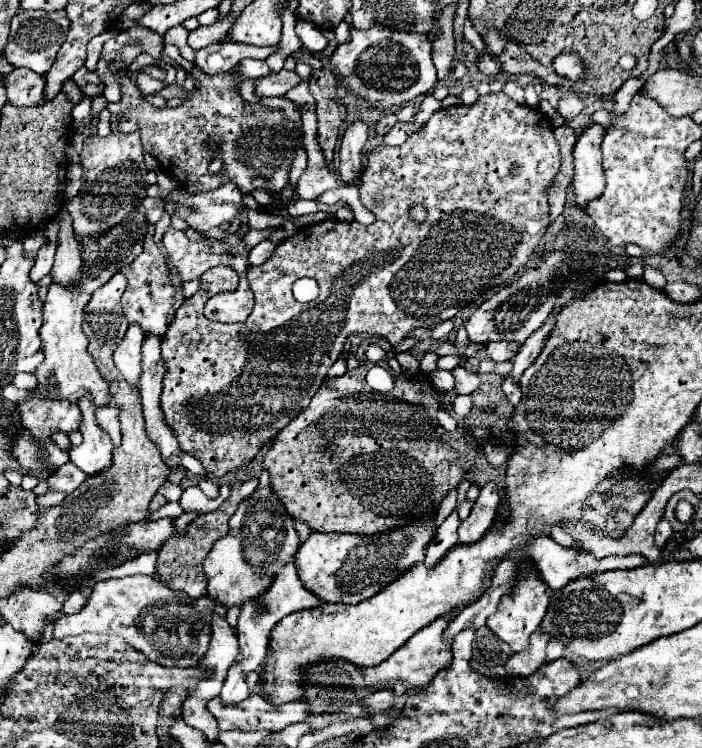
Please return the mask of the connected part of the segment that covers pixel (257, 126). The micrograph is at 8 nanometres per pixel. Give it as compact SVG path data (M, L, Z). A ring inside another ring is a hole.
M126 67L122 71L118 69L116 75L122 99L118 103L108 103L106 109L112 115L120 117L118 131L139 132L144 153L154 155L164 171L172 175L182 187L194 187L194 191L212 191L226 179L230 179L238 185L242 193L250 195L256 187L264 187L266 191L278 191L286 185L296 149L296 135L292 123L278 109L262 109L254 115L242 115L244 99L236 91L236 81L232 73L204 75L198 67L192 67L194 91L190 95L190 101L182 103L182 107L154 107L146 101L146 95L130 79L130 71ZM208 139L214 139L220 147L220 159L226 161L224 175L208 173Z

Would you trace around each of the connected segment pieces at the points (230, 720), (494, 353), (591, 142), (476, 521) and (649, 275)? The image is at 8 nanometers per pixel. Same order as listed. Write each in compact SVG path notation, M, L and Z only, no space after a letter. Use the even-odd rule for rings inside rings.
M250 695L248 699L234 703L234 705L224 705L220 697L214 697L208 701L208 711L216 717L220 731L258 731L258 729L280 731L288 725L304 723L308 719L308 715L312 713L310 705L304 701L290 701L290 703L284 703L282 707L274 707L274 705L266 703L264 699L260 699L260 695Z
M492 341L484 345L486 357L492 361L508 361L518 353L520 345L514 341Z
M592 125L586 129L574 147L574 199L580 209L586 209L586 205L598 197L602 197L604 191L604 175L602 175L602 153L600 143L604 139L602 125Z
M488 483L486 487L482 487L480 497L476 499L476 505L474 505L470 517L460 523L458 543L470 545L470 543L480 541L482 535L486 535L486 531L490 529L490 525L496 517L498 503L500 503L500 495L498 495L496 485Z
M644 267L642 279L644 279L648 285L656 287L656 289L664 289L664 285L666 285L666 279L664 279L662 271L658 271L658 269L654 269L654 267Z

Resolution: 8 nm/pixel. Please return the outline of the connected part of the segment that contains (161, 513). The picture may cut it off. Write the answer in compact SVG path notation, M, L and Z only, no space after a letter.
M176 501L176 503L166 503L164 507L160 507L158 511L154 511L152 515L150 515L150 519L162 519L162 517L180 517L180 515L184 515L184 511L182 511L182 505Z

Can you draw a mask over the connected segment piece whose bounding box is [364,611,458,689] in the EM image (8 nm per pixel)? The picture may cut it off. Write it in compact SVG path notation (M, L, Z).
M450 611L442 617L438 617L436 621L432 621L430 625L422 627L422 631L414 633L414 637L410 637L398 651L394 651L394 655L390 655L390 659L386 659L384 663L380 663L378 667L368 667L364 669L364 679L366 679L366 687L374 687L374 689L390 689L396 681L404 681L406 689L416 689L416 687L428 687L428 683L434 679L434 675L442 669L448 669L452 665L452 641L446 639L442 633L446 631L448 623L458 615L458 611Z

